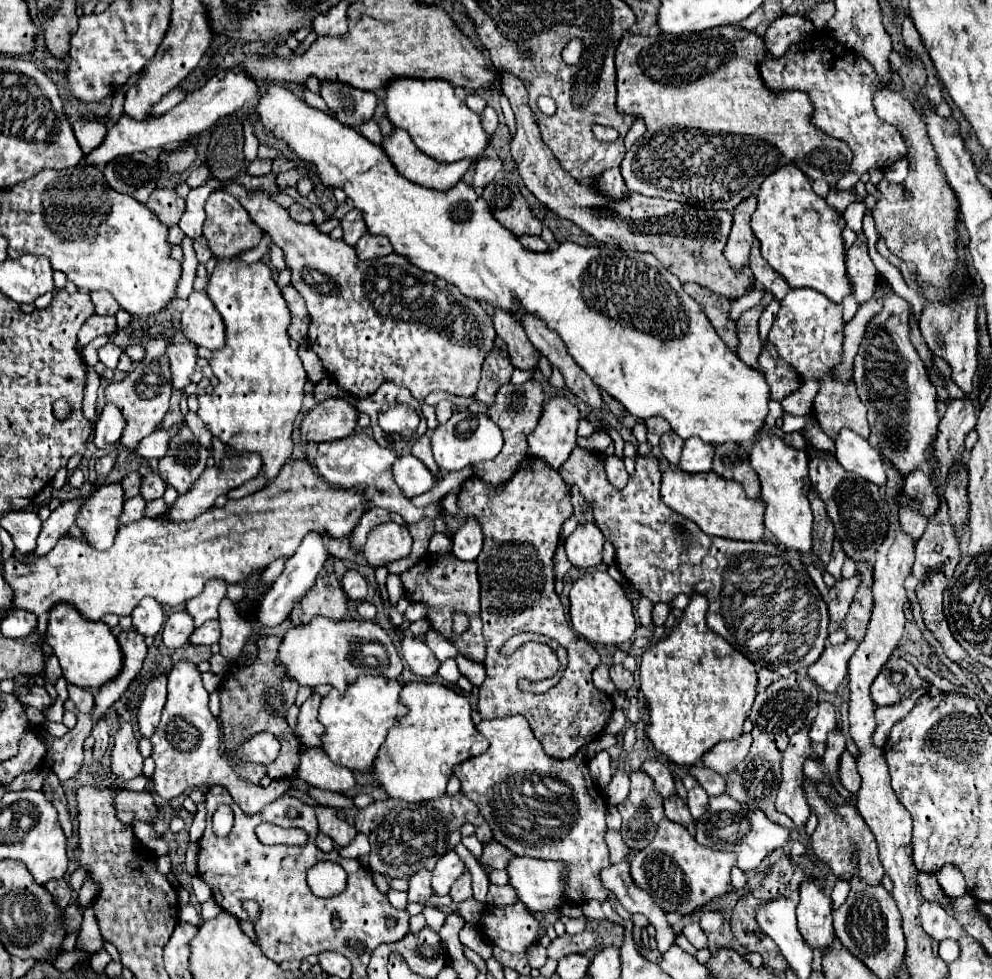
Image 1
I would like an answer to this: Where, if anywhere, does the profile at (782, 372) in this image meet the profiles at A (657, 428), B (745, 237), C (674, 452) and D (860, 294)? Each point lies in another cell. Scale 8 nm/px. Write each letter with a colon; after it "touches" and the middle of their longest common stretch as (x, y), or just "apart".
A: apart
B: apart
C: apart
D: apart

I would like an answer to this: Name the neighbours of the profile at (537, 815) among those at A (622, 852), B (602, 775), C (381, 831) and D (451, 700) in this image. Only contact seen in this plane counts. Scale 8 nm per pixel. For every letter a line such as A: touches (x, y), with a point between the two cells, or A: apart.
A: touches (607, 846)
B: touches (592, 777)
C: touches (480, 812)
D: touches (476, 755)

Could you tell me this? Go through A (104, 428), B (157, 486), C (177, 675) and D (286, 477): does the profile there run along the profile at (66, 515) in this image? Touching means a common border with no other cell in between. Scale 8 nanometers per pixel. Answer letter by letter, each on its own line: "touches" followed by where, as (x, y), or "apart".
A: apart
B: apart
C: apart
D: touches (50, 549)

